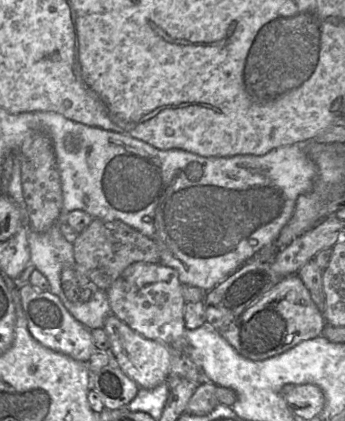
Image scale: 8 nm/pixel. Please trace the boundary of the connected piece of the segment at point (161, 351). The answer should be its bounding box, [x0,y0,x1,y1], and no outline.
[103,313,170,389]

